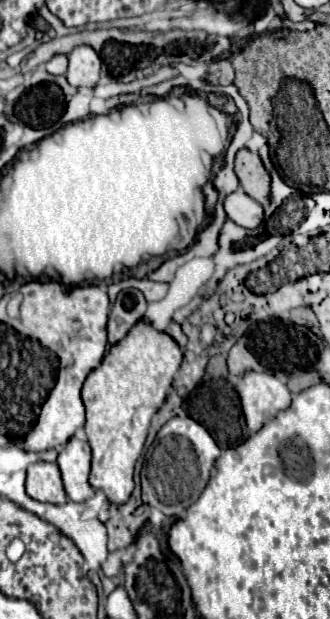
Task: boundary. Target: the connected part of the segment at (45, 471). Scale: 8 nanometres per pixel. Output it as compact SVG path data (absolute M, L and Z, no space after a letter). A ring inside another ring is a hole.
M38 461L30 465L26 479L26 493L36 501L54 505L64 505L68 501L60 479L60 469L56 463Z

